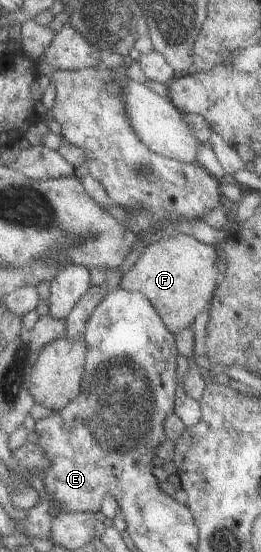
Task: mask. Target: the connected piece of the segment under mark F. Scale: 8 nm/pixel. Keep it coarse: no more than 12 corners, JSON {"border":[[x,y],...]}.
{"border":[[178,231],[150,242],[120,287],[176,335],[210,307],[217,247]]}

